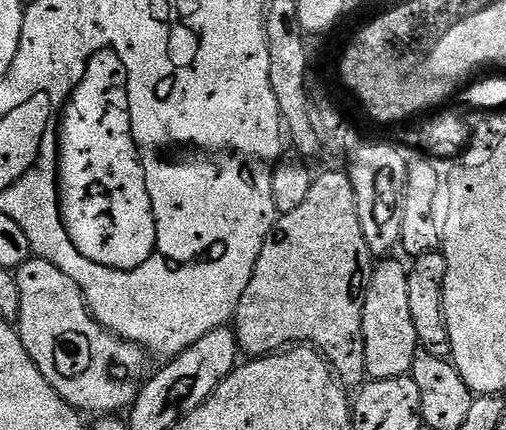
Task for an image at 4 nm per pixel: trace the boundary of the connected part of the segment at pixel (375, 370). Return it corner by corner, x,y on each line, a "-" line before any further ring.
382,259
374,266
364,303
364,359
369,380
407,376
420,352
412,311
408,311
408,269
394,259

